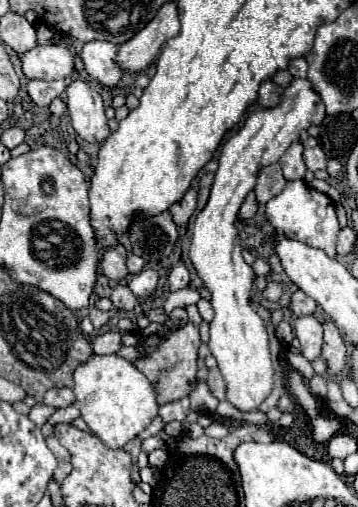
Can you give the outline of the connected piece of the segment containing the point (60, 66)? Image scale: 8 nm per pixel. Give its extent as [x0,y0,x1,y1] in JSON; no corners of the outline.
[21,45,73,79]

